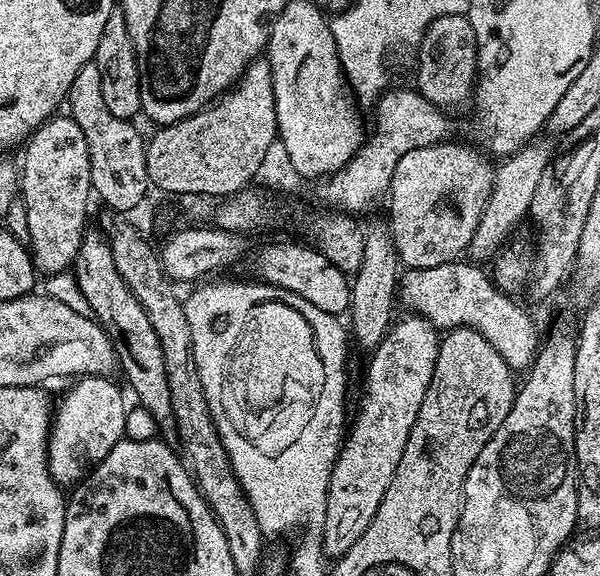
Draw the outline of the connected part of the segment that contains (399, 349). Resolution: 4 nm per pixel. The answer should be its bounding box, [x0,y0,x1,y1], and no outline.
[321,313,438,557]

